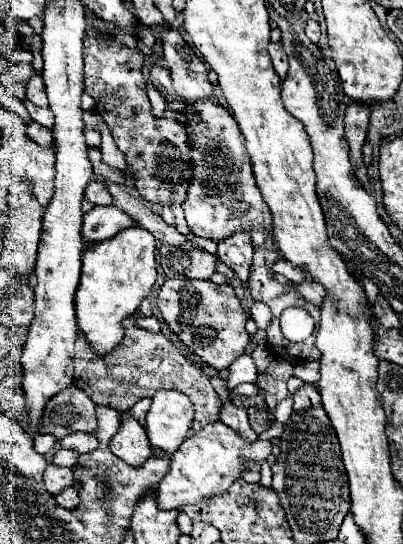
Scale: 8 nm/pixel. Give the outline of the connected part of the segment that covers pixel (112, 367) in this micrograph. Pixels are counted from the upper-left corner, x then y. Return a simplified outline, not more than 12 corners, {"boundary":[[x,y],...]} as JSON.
{"boundary":[[123,320],[125,336],[97,356],[79,332],[75,386],[127,412],[161,388],[195,406],[189,430],[219,420],[209,378],[165,336]]}

